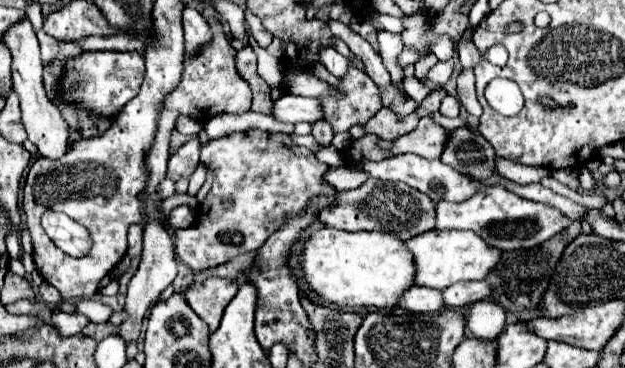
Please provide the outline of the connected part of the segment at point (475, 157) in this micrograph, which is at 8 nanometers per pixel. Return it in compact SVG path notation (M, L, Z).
M457 128L451 132L441 162L453 166L467 176L483 180L497 174L493 170L493 156L493 146L479 132L471 128Z

